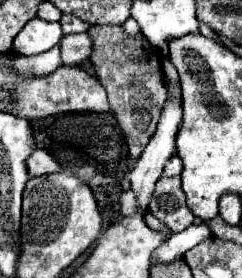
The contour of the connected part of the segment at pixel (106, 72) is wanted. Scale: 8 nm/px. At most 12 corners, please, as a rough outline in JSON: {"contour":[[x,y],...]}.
{"contour":[[93,26],[91,62],[137,160],[167,90],[159,50]]}

